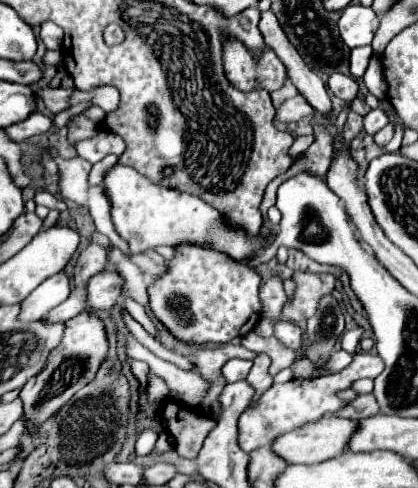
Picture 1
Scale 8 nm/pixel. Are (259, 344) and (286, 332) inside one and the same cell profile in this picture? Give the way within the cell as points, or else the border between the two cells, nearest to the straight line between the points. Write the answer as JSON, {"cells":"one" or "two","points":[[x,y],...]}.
{"cells":"two","points":[[274,336],[285,345],[285,348],[289,348],[289,350],[293,350],[296,353]]}

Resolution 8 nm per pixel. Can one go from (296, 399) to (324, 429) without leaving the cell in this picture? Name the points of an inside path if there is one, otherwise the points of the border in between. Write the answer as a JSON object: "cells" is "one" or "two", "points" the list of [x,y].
{"cells":"two","points":[[271,447],[272,443],[278,437],[284,435],[284,433],[289,433],[308,423],[319,421],[326,415],[336,414]]}

